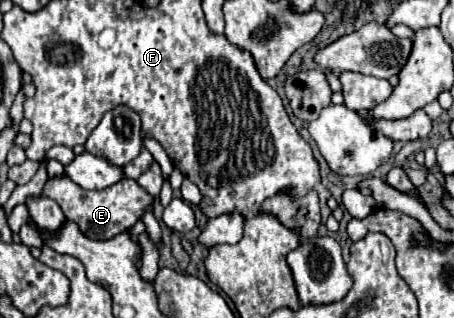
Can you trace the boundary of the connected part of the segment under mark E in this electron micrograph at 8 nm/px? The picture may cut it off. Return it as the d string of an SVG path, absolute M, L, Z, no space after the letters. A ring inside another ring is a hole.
M57 176L57 178L47 180L47 184L43 188L43 196L55 200L59 204L59 208L65 212L67 220L75 222L79 226L79 230L91 240L111 240L117 234L129 230L137 220L143 218L145 212L153 210L153 196L149 192L145 192L137 184L137 180L129 180L129 178L97 192L97 190L85 190L85 188L77 186L67 176Z

